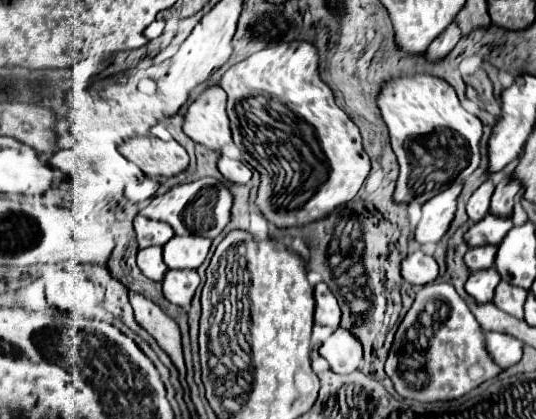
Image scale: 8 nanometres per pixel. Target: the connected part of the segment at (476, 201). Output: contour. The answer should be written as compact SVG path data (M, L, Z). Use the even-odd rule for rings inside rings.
M486 179L474 193L472 197L468 199L466 203L466 213L470 217L470 221L480 221L480 217L486 217L488 209L490 209L490 197L492 197L492 189L494 189L494 183L492 179Z

